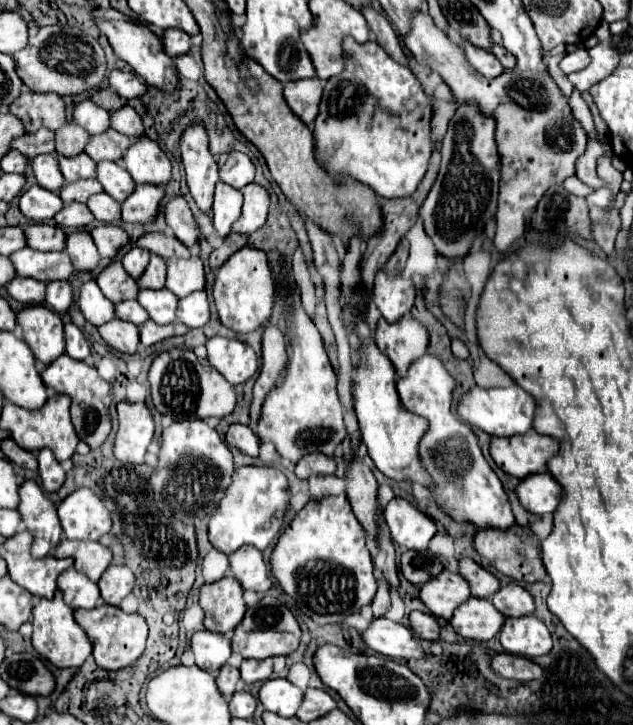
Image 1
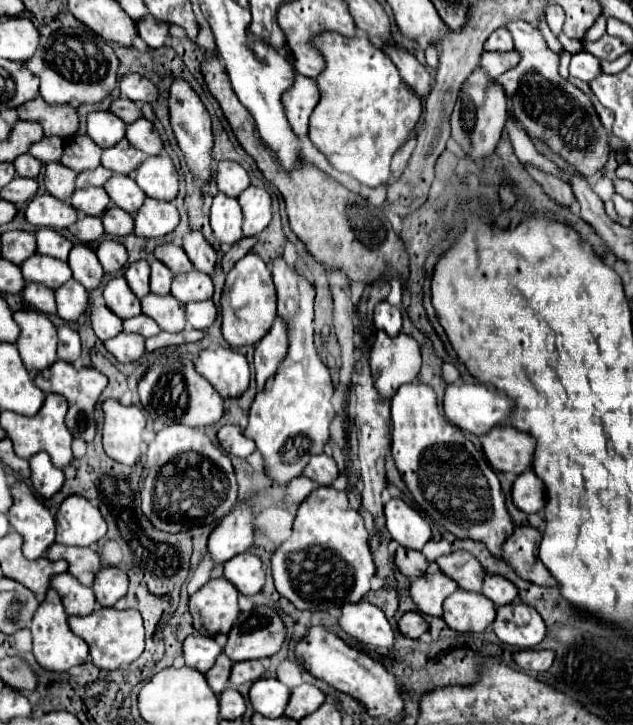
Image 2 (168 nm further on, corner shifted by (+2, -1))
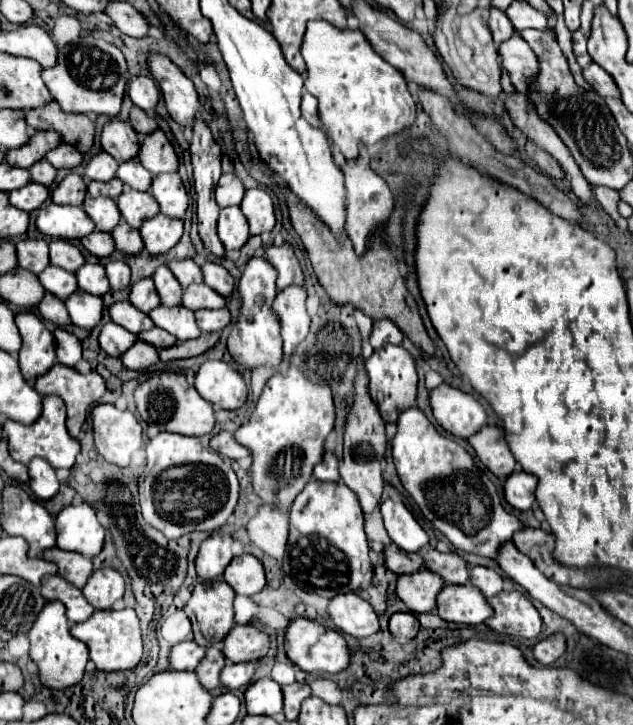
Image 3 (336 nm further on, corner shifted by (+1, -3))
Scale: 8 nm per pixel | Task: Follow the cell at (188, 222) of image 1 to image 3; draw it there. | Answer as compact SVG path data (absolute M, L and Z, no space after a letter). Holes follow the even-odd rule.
M204 263L202 265L202 273L204 273L204 283L208 287L212 287L216 293L220 293L222 297L232 297L234 293L234 279L232 275L218 263Z

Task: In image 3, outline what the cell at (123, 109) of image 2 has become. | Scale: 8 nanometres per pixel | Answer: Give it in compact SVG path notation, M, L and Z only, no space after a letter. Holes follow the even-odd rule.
M132 107L132 111L130 111L130 125L132 125L140 135L148 135L150 131L156 131L156 129L158 129L156 119L154 119L150 113L146 113L146 111L138 109L138 107Z

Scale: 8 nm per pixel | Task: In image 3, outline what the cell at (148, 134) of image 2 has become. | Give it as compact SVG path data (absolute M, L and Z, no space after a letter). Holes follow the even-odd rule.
M158 129L146 137L140 139L140 163L152 173L174 173L178 171L178 155L172 147L172 143L166 139L166 135Z

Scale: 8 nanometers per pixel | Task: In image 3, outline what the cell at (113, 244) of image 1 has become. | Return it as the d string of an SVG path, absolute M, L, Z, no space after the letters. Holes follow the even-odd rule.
M108 261L106 275L110 281L110 291L126 289L130 285L130 267L124 261Z

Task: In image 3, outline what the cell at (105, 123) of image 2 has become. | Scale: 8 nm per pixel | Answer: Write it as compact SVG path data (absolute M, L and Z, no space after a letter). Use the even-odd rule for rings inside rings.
M110 121L102 131L102 149L118 161L130 161L140 151L140 137L128 123Z

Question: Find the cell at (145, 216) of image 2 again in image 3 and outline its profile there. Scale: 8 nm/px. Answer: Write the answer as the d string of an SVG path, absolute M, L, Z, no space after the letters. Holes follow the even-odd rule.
M162 213L144 221L144 225L140 227L140 235L144 239L146 251L152 255L168 253L180 241L182 231L184 231L184 227L182 227L180 219L166 217Z

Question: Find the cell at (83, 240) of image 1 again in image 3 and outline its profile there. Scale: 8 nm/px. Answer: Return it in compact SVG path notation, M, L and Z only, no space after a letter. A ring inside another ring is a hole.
M86 263L82 269L76 271L76 277L78 277L78 285L82 291L86 293L92 293L92 295L104 295L108 293L108 279L106 279L106 273L104 273L104 265L102 263Z

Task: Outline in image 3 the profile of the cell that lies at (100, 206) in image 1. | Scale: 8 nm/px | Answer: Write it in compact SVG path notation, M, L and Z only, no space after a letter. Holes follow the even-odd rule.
M120 223L112 231L112 237L116 241L116 249L122 251L124 255L138 255L144 249L144 241L140 237L140 231L130 229L126 223Z

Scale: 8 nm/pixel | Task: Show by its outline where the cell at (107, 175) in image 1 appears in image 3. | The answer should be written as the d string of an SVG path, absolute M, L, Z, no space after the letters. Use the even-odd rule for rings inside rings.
M124 189L124 193L118 197L118 209L122 213L122 219L134 229L140 229L148 217L154 217L158 213L156 199L150 193L134 189Z

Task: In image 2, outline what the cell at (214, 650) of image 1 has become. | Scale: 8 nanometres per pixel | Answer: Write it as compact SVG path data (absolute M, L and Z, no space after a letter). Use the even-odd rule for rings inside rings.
M189 635L183 643L185 665L189 665L201 673L207 673L215 665L215 659L221 653L223 653L223 649L209 635Z

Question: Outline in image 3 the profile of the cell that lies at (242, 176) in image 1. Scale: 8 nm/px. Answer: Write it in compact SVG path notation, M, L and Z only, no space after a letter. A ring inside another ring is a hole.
M224 173L218 181L218 187L216 187L216 203L220 207L230 207L230 205L240 205L244 197L244 185L242 181L232 175L232 173Z

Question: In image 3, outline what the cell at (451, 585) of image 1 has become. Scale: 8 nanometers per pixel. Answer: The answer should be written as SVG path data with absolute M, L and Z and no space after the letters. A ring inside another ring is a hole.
M420 569L420 573L398 577L396 597L404 601L412 613L430 613L436 607L436 595L442 587L444 581L436 573Z

